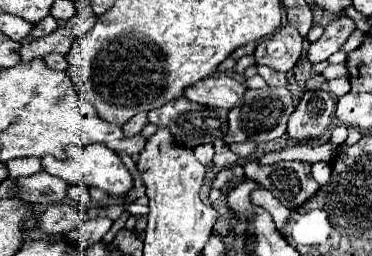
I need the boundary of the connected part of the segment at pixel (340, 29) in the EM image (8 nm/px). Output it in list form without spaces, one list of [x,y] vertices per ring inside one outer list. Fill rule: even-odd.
[[[348,17],[334,19],[326,27],[324,35],[316,43],[310,43],[308,53],[306,53],[306,61],[310,61],[310,63],[326,61],[332,53],[336,53],[342,47],[342,43],[348,39],[348,35],[352,31],[354,31],[354,23]]]

